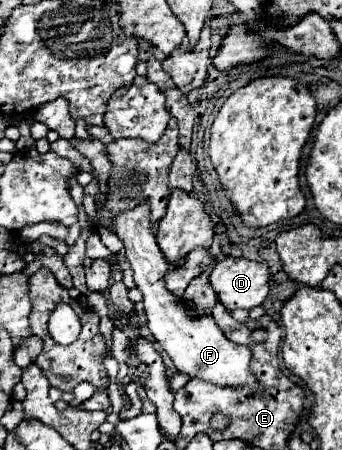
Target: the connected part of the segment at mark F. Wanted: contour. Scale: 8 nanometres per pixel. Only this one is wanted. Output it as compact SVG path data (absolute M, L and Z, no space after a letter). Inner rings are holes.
M143 203L127 213L121 213L113 217L115 233L125 245L127 259L135 271L135 283L137 289L143 293L143 305L147 313L147 325L153 333L155 341L165 349L165 353L171 357L175 367L181 373L187 373L189 377L199 377L215 385L229 385L229 387L249 387L259 389L257 379L249 371L251 351L249 347L237 345L223 337L221 329L215 325L211 315L203 315L199 319L193 319L189 315L189 309L185 301L173 301L173 293L165 289L163 275L169 269L167 259L163 257L151 223L149 223L149 203Z

